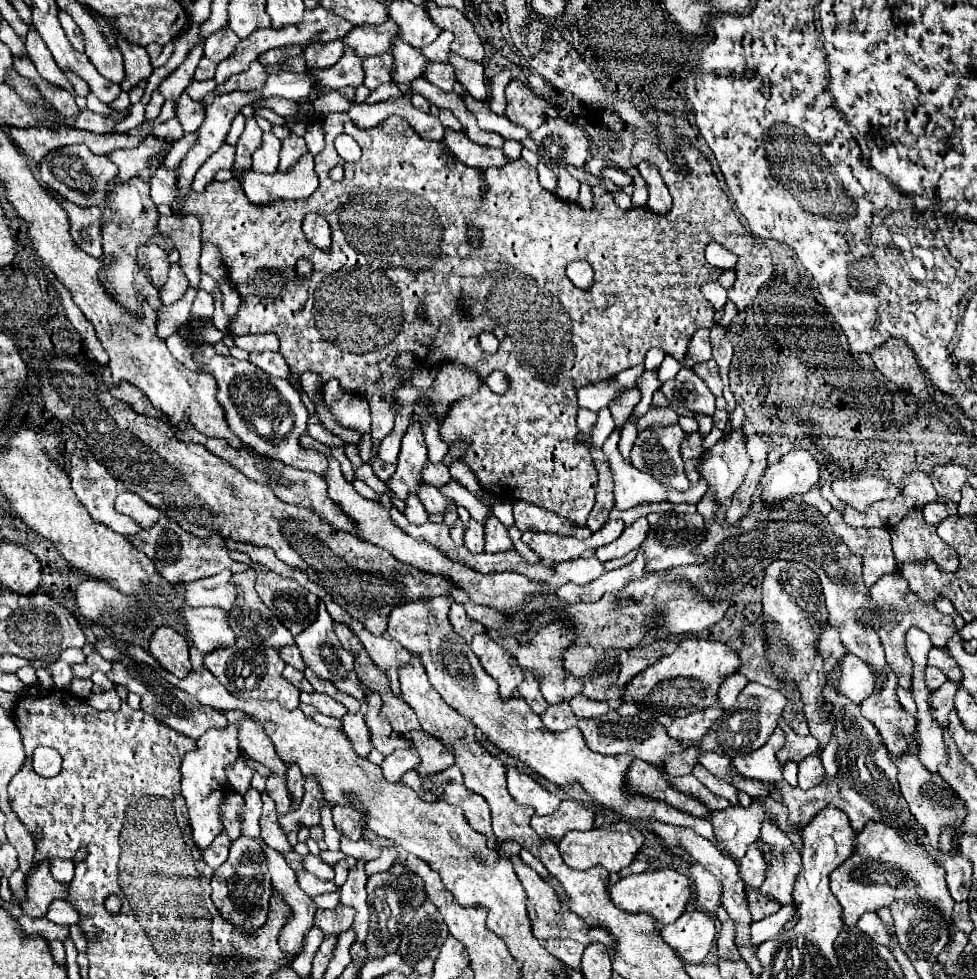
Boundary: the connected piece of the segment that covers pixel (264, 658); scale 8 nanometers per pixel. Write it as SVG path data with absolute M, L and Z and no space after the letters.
M237 639L231 649L219 649L219 653L207 653L203 657L205 667L219 677L219 683L227 687L229 693L243 699L275 699L287 709L295 709L299 705L299 689L283 679L285 661L279 657L279 649L269 645L255 645L247 639Z

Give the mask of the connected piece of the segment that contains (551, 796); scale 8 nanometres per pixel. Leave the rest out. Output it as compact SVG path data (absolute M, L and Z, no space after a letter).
M507 777L507 787L517 803L533 807L537 815L549 815L561 803L561 799L555 793L549 793L531 777Z

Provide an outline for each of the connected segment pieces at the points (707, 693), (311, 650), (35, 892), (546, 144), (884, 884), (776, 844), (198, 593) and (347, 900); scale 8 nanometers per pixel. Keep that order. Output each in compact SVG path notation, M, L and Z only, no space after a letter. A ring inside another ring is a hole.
M687 637L679 643L675 653L661 657L659 661L649 665L645 671L635 675L631 683L625 687L625 691L633 699L647 703L651 709L659 713L665 713L671 717L683 717L715 705L721 683L733 673L737 673L739 665L741 665L739 653L729 645L721 641L711 641L711 639Z
M323 603L319 605L319 617L317 617L317 621L315 621L311 627L307 627L301 635L297 635L297 637L295 637L295 643L297 643L299 651L301 651L301 657L303 657L305 665L307 665L315 675L319 675L321 679L331 681L339 691L345 691L345 693L353 695L357 701L365 703L365 689L363 689L363 685L359 683L359 679L357 679L357 675L355 675L353 655L347 653L347 651L341 647L341 641L337 639L337 635L335 635L335 631L333 631L333 619L331 619L331 615L327 613L327 609L325 609Z
M43 861L37 867L37 871L31 875L31 885L27 887L27 899L21 903L21 909L31 919L45 917L51 901L61 897L65 891L67 891L67 885L57 883L49 873L49 863Z
M547 119L537 131L531 133L531 139L537 145L537 155L549 167L573 165L583 167L589 159L589 139L585 133L565 121L565 119Z
M869 821L863 831L859 835L855 835L855 851L853 855L831 873L831 893L839 899L841 909L843 909L843 923L847 927L853 927L857 923L857 919L865 913L865 911L877 911L883 905L891 905L895 899L901 901L931 901L931 905L939 905L939 909L943 909L943 915L947 919L951 919L951 911L953 911L953 903L951 895L947 893L947 883L943 881L943 869L939 869L939 865L935 865L935 861L931 861L927 849L923 845L907 843L893 827L881 823L881 821Z
M765 821L761 825L761 837L763 843L771 845L771 865L767 869L767 879L760 887L760 893L769 894L781 901L781 905L787 905L793 901L791 889L795 875L801 869L801 857L799 851L793 847L789 833L781 831L775 821Z
M231 571L217 573L215 577L205 577L183 585L183 601L189 607L221 607L229 611L235 605L237 585L231 581Z
M357 861L357 865L349 871L347 881L339 889L339 905L355 909L355 921L351 923L351 931L355 931L355 941L365 941L367 925L369 925L369 909L367 909L367 893L365 893L365 863Z

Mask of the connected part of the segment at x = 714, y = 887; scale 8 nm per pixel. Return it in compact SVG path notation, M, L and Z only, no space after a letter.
M692 864L690 874L695 881L695 905L703 911L715 913L721 907L723 885L717 877L713 877L703 865Z

